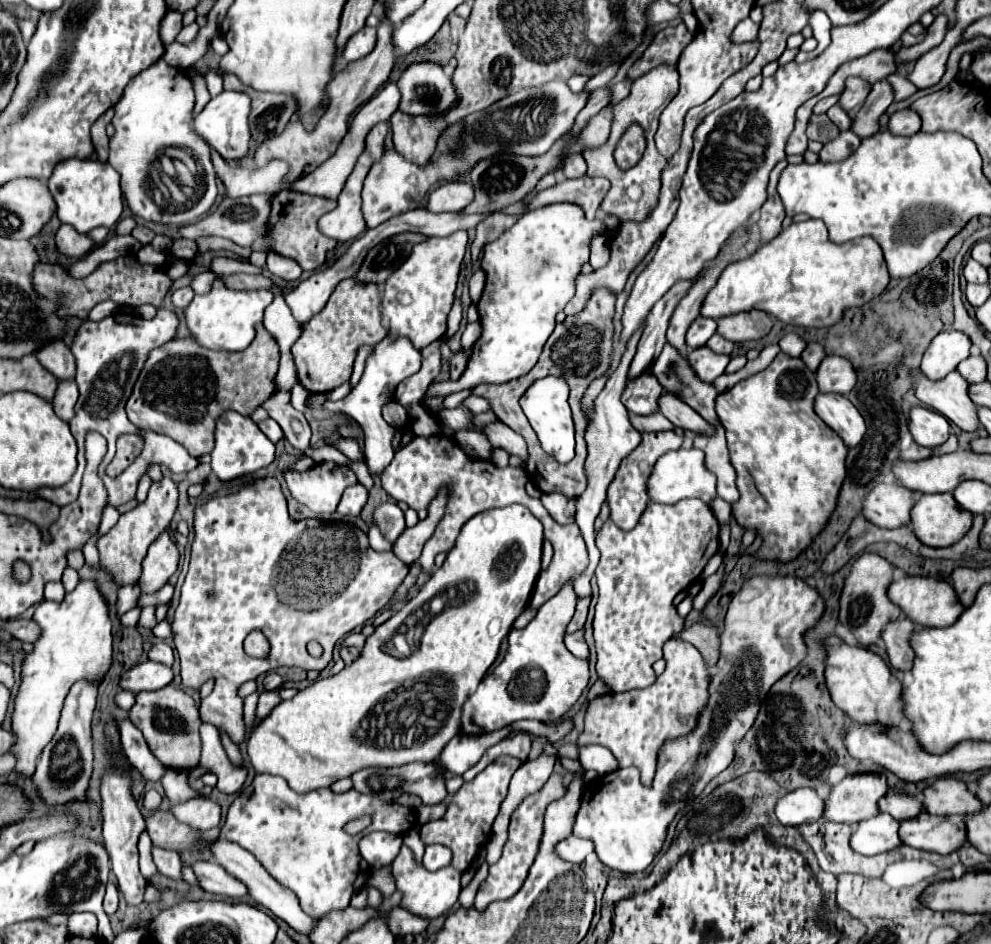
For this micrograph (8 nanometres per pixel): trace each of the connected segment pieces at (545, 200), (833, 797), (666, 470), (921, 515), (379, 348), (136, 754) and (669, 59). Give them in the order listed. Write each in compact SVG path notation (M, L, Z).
M581 176L575 180L563 180L539 192L537 198L529 204L529 210L535 210L547 204L557 204L557 202L571 202L571 204L581 206L585 210L585 216L593 220L599 208L599 194L607 194L609 186L611 182L607 178Z
M855 774L833 786L823 818L841 824L857 824L879 814L877 802L887 794L885 774Z
M679 448L675 452L665 452L655 462L655 470L651 472L651 476L647 480L647 494L653 502L661 502L661 504L677 504L683 498L701 498L703 502L709 504L717 492L715 492L713 474L709 474L709 470L705 470L701 450Z
M925 494L911 510L911 526L931 548L953 546L973 524L973 514L963 510L951 494Z
M389 334L377 342L373 346L373 352L369 354L367 362L365 362L365 372L359 380L359 384L339 402L325 402L323 410L333 412L333 410L341 410L343 414L351 416L353 420L357 420L365 432L365 460L369 466L371 474L381 474L383 468L393 460L393 448L391 448L391 440L393 440L393 426L389 426L383 416L381 416L381 408L385 406L385 402L393 400L393 392L397 388L397 384L405 378L409 378L411 374L415 374L421 368L421 352L409 342L409 338L405 336L397 336L391 338Z
M129 720L121 722L121 742L123 742L123 750L125 750L131 766L135 770L139 770L139 774L145 780L159 782L163 778L167 768L153 756L143 734Z
M677 24L677 26L669 26L669 28L661 30L653 38L653 42L645 50L645 54L633 64L633 68L629 70L629 78L635 80L659 64L675 64L683 52L683 48L691 40L693 40L693 34L687 30L685 24Z

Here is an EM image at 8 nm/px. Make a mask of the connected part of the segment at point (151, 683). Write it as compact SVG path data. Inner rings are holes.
M141 662L137 666L133 666L131 670L127 670L121 680L119 686L123 690L129 690L133 694L139 694L143 690L159 690L163 686L167 686L173 680L173 672L169 666L161 666L157 662Z

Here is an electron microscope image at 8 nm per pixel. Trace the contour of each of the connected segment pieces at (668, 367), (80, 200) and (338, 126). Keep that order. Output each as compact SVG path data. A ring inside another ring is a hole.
M665 344L663 352L655 358L651 372L657 376L663 390L677 394L697 414L701 414L709 424L719 422L715 414L715 398L719 392L711 384L701 382L693 374L687 360L683 356L677 356L677 350L673 350L673 346Z
M91 158L61 160L49 178L49 192L57 202L57 218L61 224L69 224L81 234L87 234L97 226L113 228L123 212L123 194L119 188L117 170Z
M381 18L381 24L377 26L377 46L373 48L371 54L367 54L367 58L349 62L343 70L333 74L333 80L327 86L327 96L331 98L331 104L327 108L327 112L321 116L317 128L313 132L305 132L303 126L293 120L287 128L285 134L279 134L277 138L269 138L269 142L263 142L257 152L255 152L255 162L257 166L263 166L265 162L269 162L271 158L281 158L285 162L291 164L291 172L287 176L289 182L295 182L297 178L303 178L307 174L311 174L317 166L321 166L327 158L331 158L339 146L339 142L343 140L343 136L347 134L347 120L353 116L353 112L365 102L369 100L377 88L381 84L387 82L393 66L395 66L395 48L393 48L393 28L387 22L387 18ZM363 86L365 86L365 98L363 98Z

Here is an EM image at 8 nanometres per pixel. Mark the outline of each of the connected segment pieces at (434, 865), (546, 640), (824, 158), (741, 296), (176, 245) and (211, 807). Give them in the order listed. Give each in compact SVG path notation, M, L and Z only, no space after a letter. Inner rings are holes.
M429 844L425 846L425 856L423 856L423 866L427 870L441 870L451 864L451 850L445 848L443 844Z
M573 584L555 594L537 616L521 630L511 630L503 662L487 674L477 692L465 702L461 726L465 734L483 734L505 728L517 720L539 720L543 724L559 722L579 700L589 684L589 662L575 658L563 644L567 624L575 614Z
M849 130L841 132L835 142L823 146L823 150L819 152L819 162L837 162L837 160L843 160L843 158L847 158L859 146L859 142L861 140L857 136L853 136Z
M807 220L807 222L793 222L787 230L775 236L771 242L763 244L753 256L729 264L717 284L709 290L703 300L701 316L719 320L723 316L731 316L745 310L765 310L771 312L785 324L803 326L803 328L829 328L843 318L847 308L859 308L869 300L877 298L889 284L891 276L883 258L879 244L871 236L863 236L845 244L835 244L827 236L827 226L821 220Z
M179 238L179 240L173 240L171 252L173 252L177 258L193 258L195 252L197 252L197 244L191 242L191 240Z
M191 798L183 804L175 804L171 812L179 818L179 822L185 822L201 832L215 828L221 818L221 806L209 798Z

